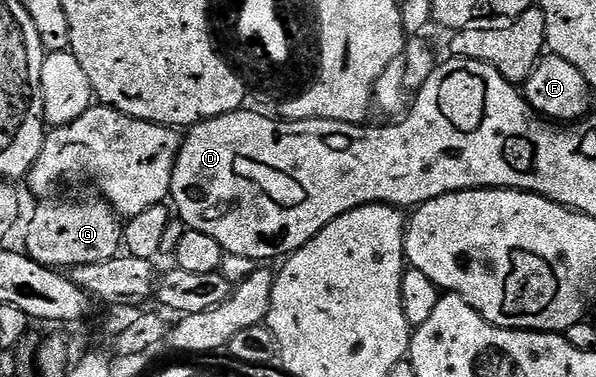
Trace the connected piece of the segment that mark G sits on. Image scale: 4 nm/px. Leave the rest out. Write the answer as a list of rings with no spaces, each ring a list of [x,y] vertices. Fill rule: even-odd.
[[[48,198],[36,208],[28,233],[24,236],[23,251],[43,268],[71,270],[90,262],[106,262],[122,252],[122,220],[111,204],[79,204],[76,200]]]

